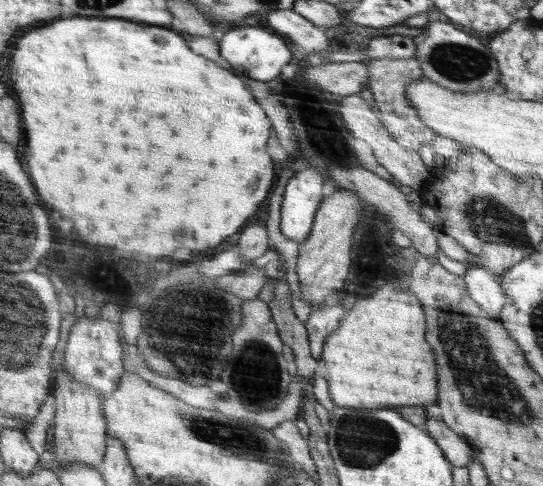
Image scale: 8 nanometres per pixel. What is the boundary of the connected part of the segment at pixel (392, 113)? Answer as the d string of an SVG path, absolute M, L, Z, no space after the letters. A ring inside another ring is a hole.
M383 57L371 59L366 63L368 74L368 86L371 88L375 101L374 109L379 114L385 132L395 140L401 148L409 151L418 151L423 145L433 146L433 140L438 134L429 129L421 122L414 106L408 102L404 90L406 86L418 78L425 77L421 70L419 61L415 57L411 58L389 58Z

